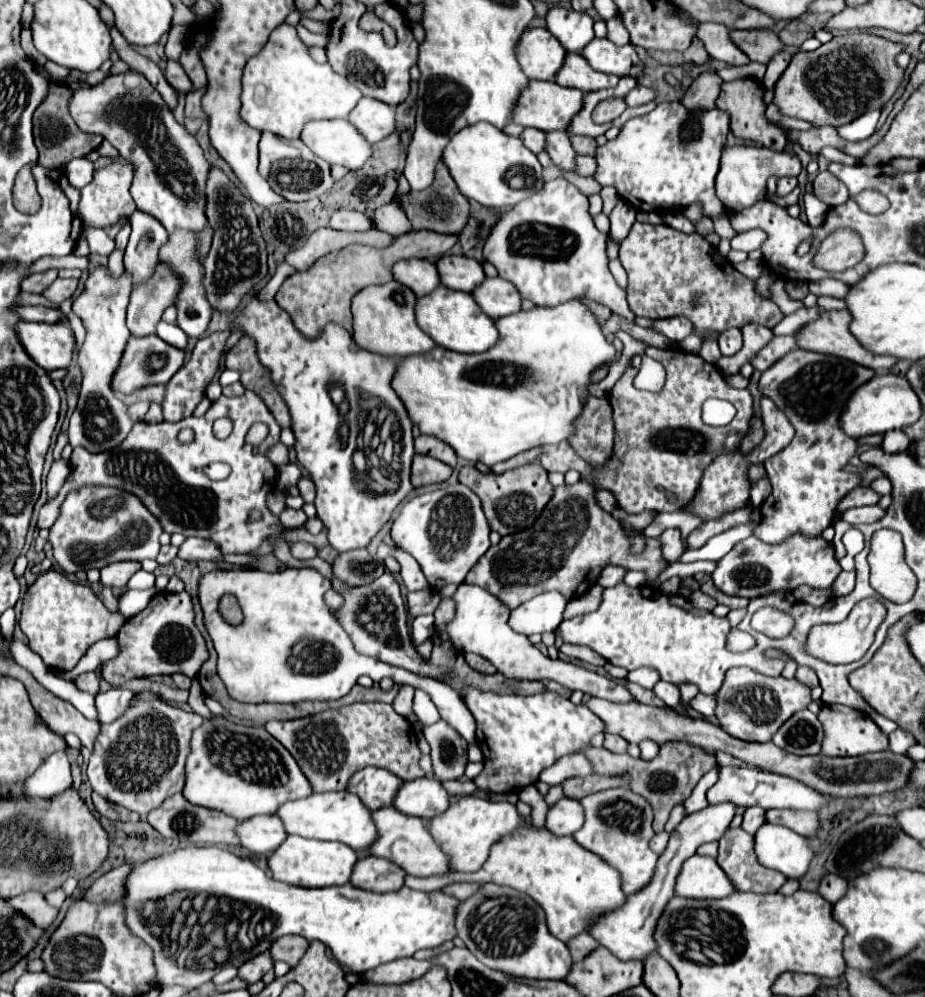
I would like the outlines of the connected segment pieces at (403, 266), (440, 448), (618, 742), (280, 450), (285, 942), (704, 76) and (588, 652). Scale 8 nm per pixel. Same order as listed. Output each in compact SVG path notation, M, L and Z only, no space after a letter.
M405 259L391 267L393 279L409 287L417 297L431 293L439 285L437 269L427 259Z
M421 435L421 437L415 439L415 453L439 459L449 467L455 467L455 463L457 463L455 451L449 445L445 445L443 441L439 441L435 437L429 437L429 435Z
M605 733L605 743L603 743L605 749L613 751L613 753L625 753L627 751L627 741L619 735L611 735L611 733Z
M275 443L273 447L269 447L269 451L265 453L265 457L273 465L285 465L285 463L289 463L289 459L287 459L287 447L283 443Z
M285 935L285 937L279 937L271 943L271 957L273 961L285 961L289 963L291 967L295 967L301 959L301 955L305 955L309 947L309 941L299 937L299 935Z
M703 71L687 89L685 97L681 99L681 103L689 109L713 109L715 107L715 99L721 91L721 77L715 71Z
M565 643L565 645L561 645L559 651L565 653L567 657L571 657L571 659L579 659L579 661L585 661L585 663L591 663L591 665L597 665L597 667L603 667L603 665L607 663L601 655L597 655L597 653L595 653L593 649L589 649L589 647Z

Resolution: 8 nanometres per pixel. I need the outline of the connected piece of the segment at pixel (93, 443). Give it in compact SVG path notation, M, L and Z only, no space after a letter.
M97 265L85 281L85 291L73 303L73 313L77 313L83 319L87 337L83 347L79 349L83 381L79 391L79 403L69 425L69 443L73 447L81 445L91 453L101 453L121 445L133 427L133 421L127 415L127 405L109 387L109 377L113 375L121 359L121 351L125 349L125 343L129 339L129 329L125 327L125 309L129 303L129 293L131 275L127 271L123 271L121 277L113 277L105 265Z

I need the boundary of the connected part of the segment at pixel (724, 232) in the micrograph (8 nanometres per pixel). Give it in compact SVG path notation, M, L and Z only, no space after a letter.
M717 217L717 219L713 221L713 225L715 225L715 233L717 233L719 237L723 237L723 239L731 239L731 237L735 235L735 231L733 231L733 227L729 225L729 219L727 219L727 217Z

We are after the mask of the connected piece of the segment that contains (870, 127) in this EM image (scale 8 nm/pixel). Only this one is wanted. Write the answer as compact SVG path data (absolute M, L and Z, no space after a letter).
M879 109L867 111L861 117L857 117L855 121L837 127L837 131L845 141L863 141L875 133L877 119L879 119Z

